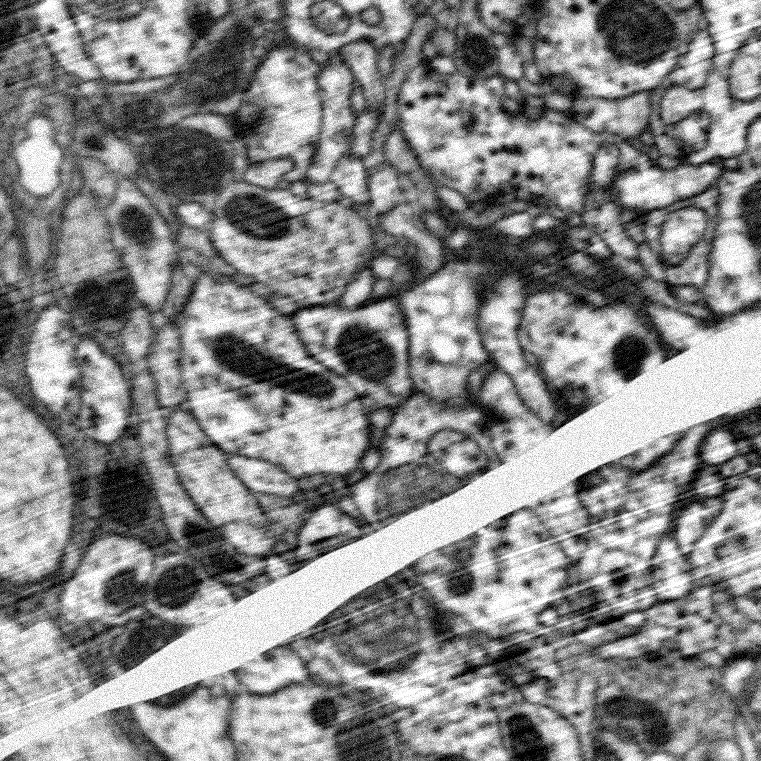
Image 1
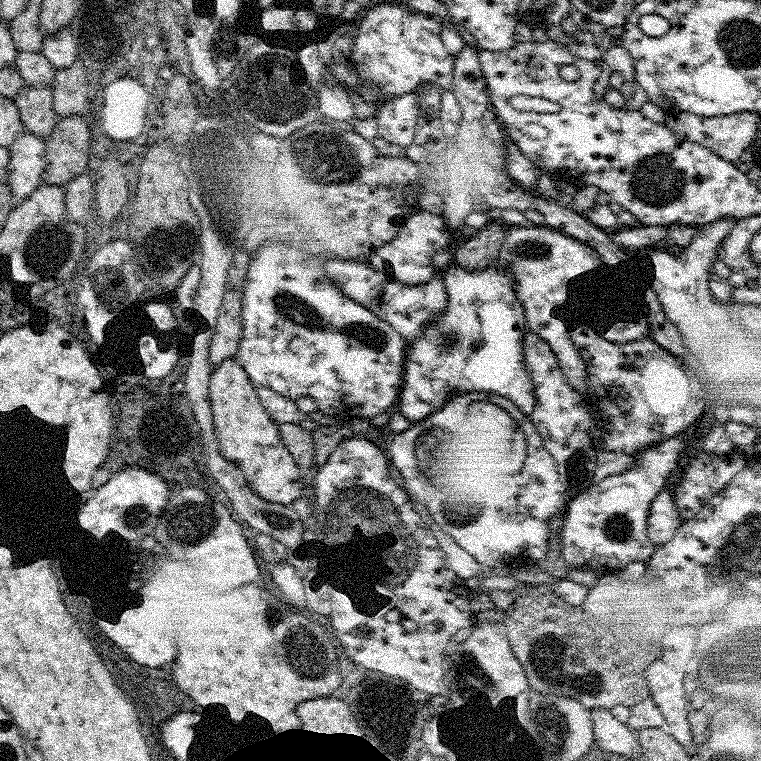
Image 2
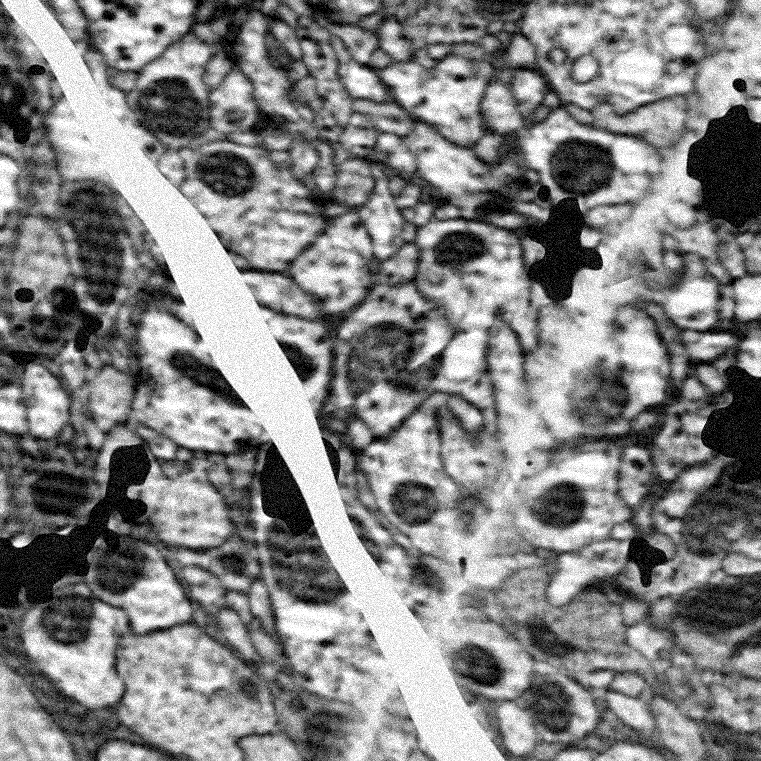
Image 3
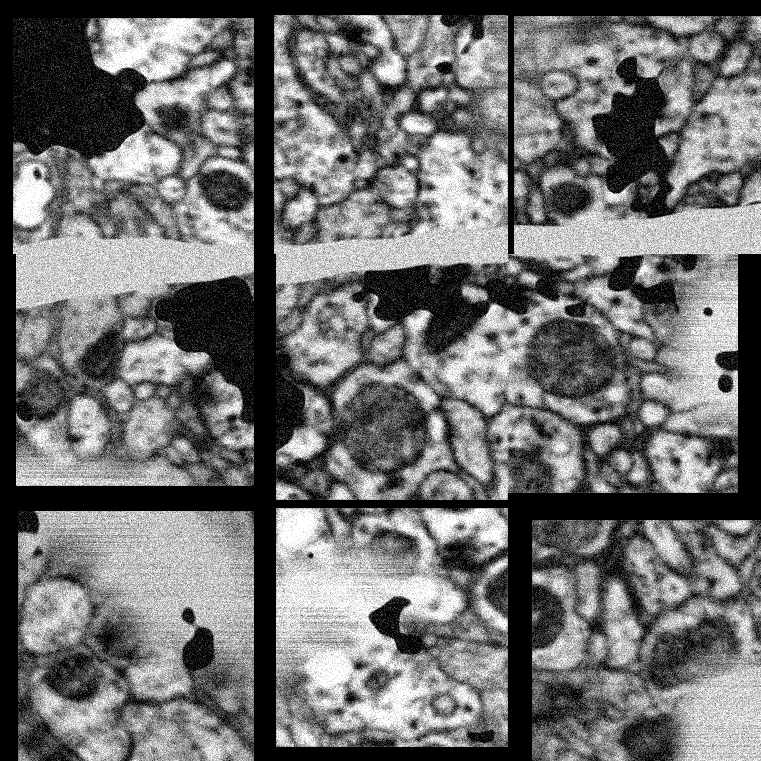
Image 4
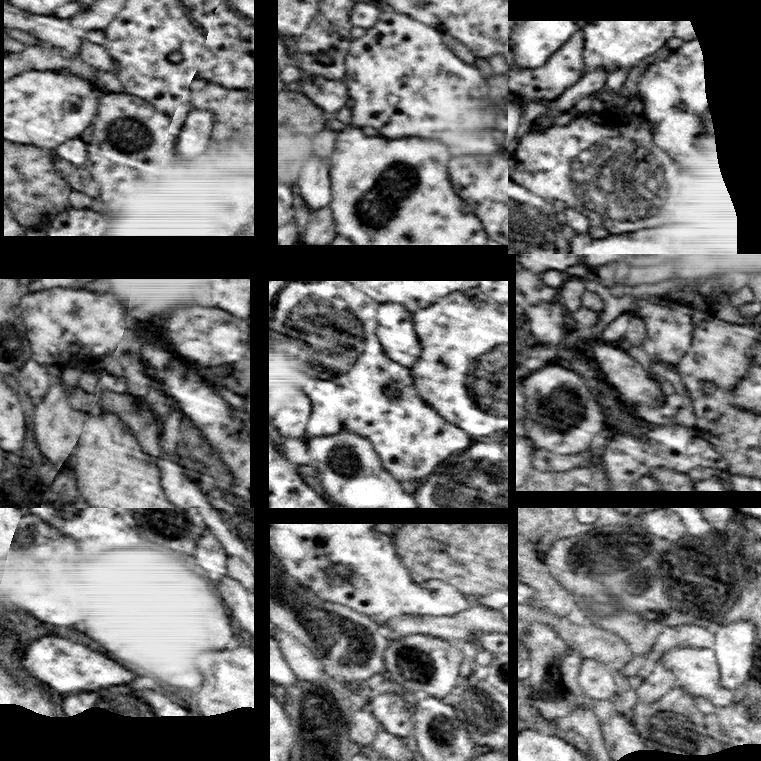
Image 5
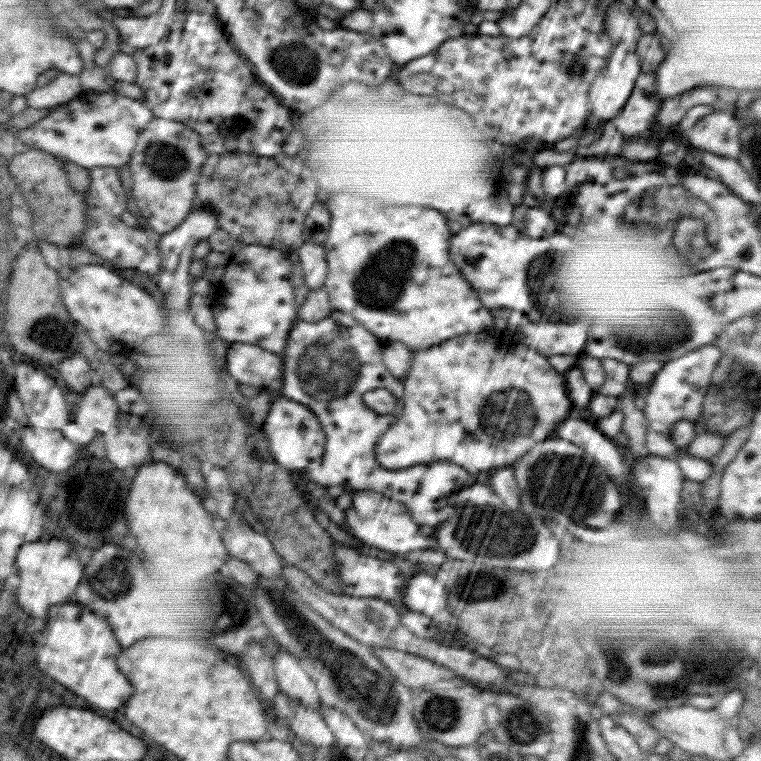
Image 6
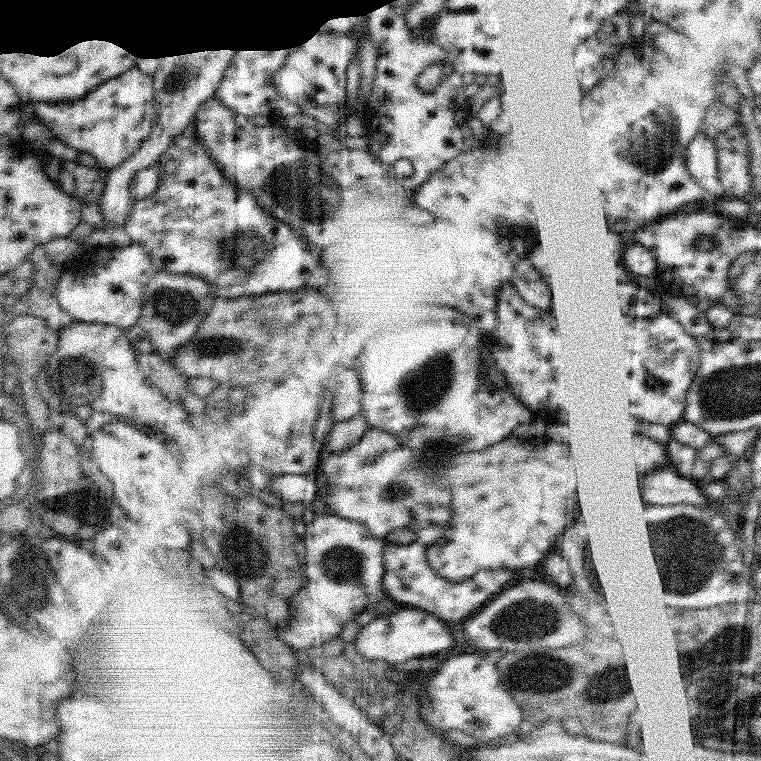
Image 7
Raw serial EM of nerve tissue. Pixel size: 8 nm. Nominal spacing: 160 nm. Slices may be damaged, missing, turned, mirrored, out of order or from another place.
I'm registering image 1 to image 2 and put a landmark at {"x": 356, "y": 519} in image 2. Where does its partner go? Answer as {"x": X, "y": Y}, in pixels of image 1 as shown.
{"x": 353, "y": 609}

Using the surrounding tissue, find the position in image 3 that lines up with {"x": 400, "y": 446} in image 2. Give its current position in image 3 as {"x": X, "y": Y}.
{"x": 363, "y": 448}

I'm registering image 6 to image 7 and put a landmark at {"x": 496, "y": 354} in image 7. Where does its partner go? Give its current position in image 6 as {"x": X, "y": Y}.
{"x": 452, "y": 259}

